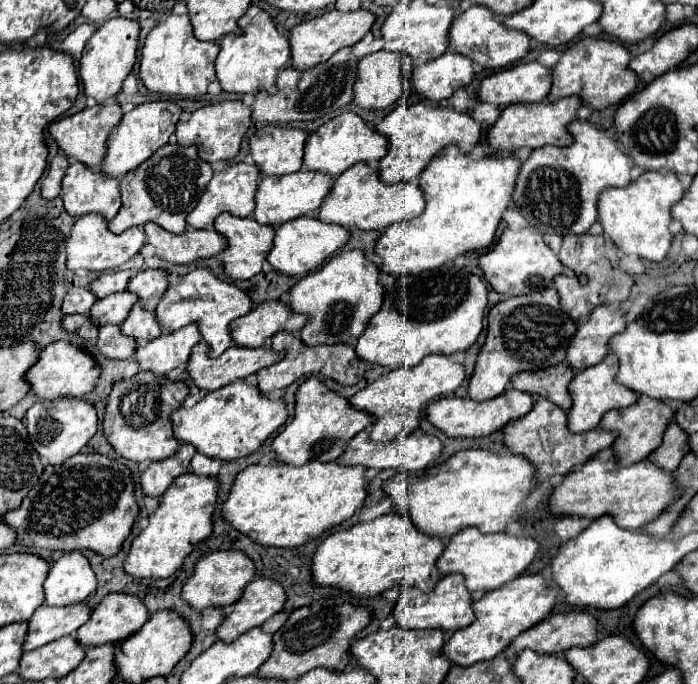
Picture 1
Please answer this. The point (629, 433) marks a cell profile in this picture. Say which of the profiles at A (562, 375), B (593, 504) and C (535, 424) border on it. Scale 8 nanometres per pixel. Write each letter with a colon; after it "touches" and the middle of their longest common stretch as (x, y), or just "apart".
A: apart
B: touches (627, 465)
C: touches (609, 431)

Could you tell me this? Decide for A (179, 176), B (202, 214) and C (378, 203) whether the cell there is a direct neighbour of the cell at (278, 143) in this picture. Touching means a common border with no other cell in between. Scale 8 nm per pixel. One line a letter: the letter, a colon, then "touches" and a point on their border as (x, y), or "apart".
A: apart
B: touches (258, 169)
C: apart

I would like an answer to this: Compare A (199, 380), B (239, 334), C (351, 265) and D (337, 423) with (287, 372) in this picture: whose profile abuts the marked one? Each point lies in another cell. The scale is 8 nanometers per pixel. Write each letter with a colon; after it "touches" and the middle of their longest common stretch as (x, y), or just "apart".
A: touches (275, 362)
B: touches (282, 331)
C: touches (323, 344)
D: touches (312, 375)

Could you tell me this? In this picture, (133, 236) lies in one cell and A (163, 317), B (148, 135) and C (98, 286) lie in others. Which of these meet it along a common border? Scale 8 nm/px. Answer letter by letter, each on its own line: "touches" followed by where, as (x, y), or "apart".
A: apart
B: apart
C: touches (106, 270)

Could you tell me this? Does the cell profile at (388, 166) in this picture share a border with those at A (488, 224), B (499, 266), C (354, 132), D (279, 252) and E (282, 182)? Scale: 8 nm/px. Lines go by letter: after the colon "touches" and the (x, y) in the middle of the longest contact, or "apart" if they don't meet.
A: touches (438, 152)
B: apart
C: touches (386, 140)
D: apart
E: apart

